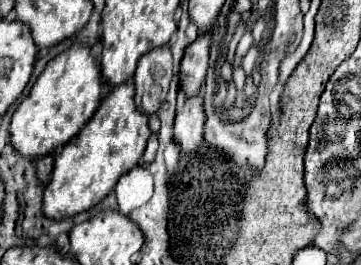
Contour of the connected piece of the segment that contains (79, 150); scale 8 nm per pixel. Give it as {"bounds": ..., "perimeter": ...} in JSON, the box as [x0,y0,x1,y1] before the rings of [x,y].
{"bounds":[44,81,148,219],"perimeter":[[[126,81],[112,87],[92,119],[56,155],[54,171],[44,191],[44,215],[60,219],[100,203],[114,189],[120,175],[140,163],[148,137],[148,115],[134,103],[134,83]]]}

